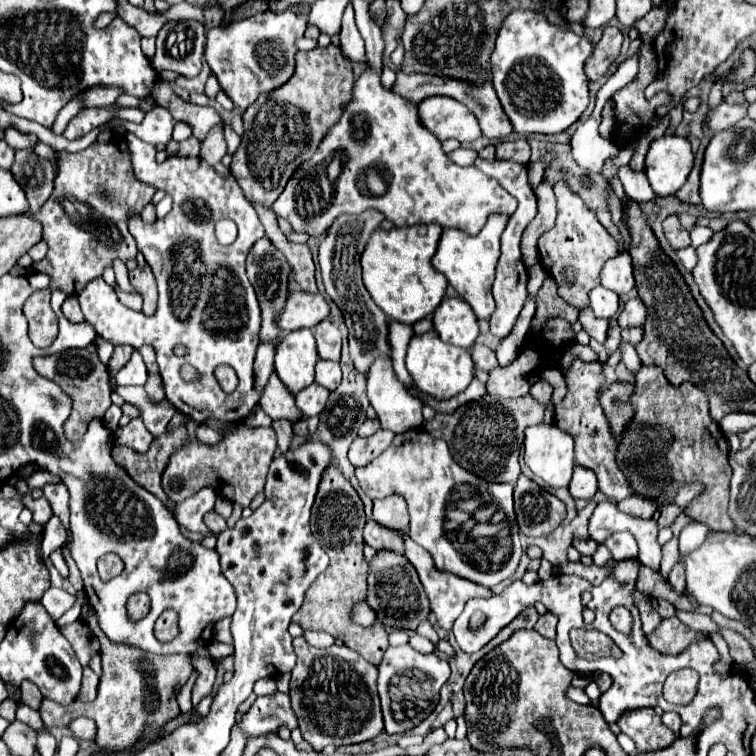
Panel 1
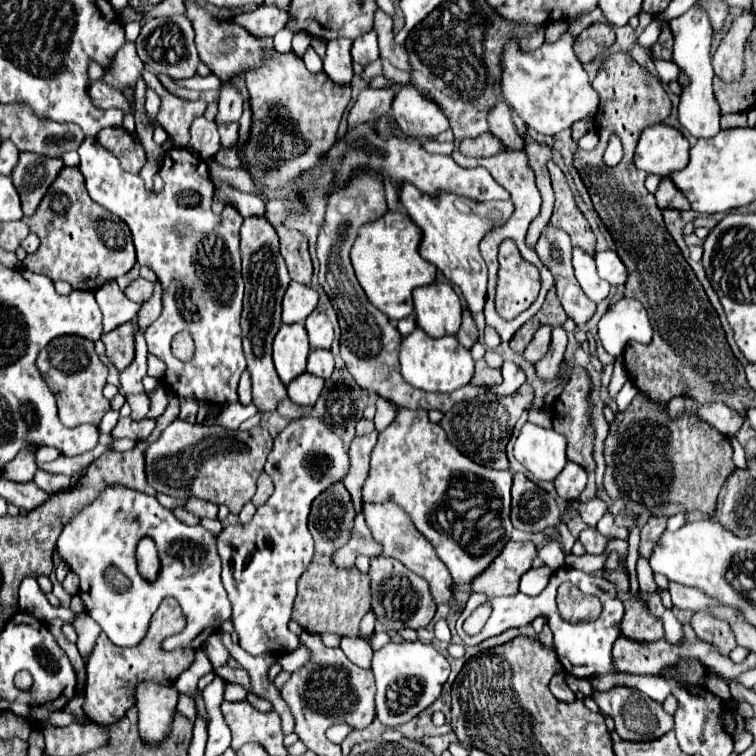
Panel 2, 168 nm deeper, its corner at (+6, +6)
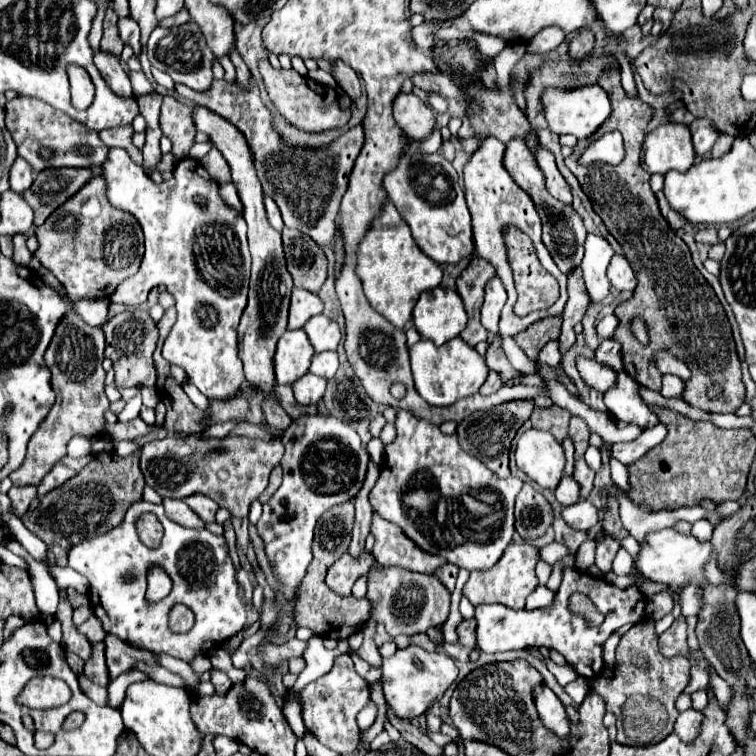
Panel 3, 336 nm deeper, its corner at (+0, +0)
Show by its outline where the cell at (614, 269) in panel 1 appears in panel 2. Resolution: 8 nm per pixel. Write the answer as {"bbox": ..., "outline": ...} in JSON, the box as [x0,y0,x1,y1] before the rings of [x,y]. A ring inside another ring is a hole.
{"bbox":[595,251,627,287],"outline":[[[599,251],[595,253],[595,263],[597,263],[597,273],[601,279],[609,281],[613,287],[625,285],[627,281],[627,269],[619,255],[615,251]]]}

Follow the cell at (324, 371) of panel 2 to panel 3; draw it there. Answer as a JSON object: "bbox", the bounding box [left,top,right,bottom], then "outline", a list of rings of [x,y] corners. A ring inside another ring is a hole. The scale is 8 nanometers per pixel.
{"bbox":[309,351,339,379],"outline":[[[325,351],[325,353],[317,353],[313,357],[309,373],[317,375],[317,377],[323,377],[323,379],[331,379],[331,377],[335,377],[337,367],[339,367],[337,353],[335,351]]]}

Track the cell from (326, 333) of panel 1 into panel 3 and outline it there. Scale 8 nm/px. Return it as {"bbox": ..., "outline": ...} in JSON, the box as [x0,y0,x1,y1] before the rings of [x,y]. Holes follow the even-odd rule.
{"bbox":[303,315,341,353],"outline":[[[315,315],[311,321],[305,323],[303,329],[309,335],[309,341],[317,353],[337,349],[339,339],[341,339],[341,331],[333,319],[329,319],[325,315]]]}

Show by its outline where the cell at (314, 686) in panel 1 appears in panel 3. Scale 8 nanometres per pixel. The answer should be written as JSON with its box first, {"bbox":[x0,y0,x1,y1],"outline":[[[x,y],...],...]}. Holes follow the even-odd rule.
{"bbox":[295,653,371,755],"outline":[[[347,653],[335,659],[333,669],[327,675],[303,687],[295,697],[299,699],[301,717],[307,731],[313,733],[319,743],[337,751],[339,755],[353,755],[357,751],[359,729],[355,717],[363,707],[369,705],[371,697],[369,697],[369,683],[357,675],[357,671],[353,669],[353,661]]]}

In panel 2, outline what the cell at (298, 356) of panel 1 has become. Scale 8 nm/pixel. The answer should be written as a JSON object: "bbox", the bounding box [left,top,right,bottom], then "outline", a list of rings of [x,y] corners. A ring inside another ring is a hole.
{"bbox":[273,323,311,385],"outline":[[[301,323],[281,325],[273,341],[273,361],[279,373],[279,379],[285,385],[305,371],[309,351],[311,351],[311,345],[307,341],[307,333]]]}

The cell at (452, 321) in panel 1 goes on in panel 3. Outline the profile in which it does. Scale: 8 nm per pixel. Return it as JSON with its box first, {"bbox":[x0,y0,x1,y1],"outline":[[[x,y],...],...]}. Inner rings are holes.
{"bbox":[413,287,467,345],"outline":[[[437,287],[419,297],[413,309],[413,323],[423,339],[443,345],[463,331],[467,313],[457,291]]]}

